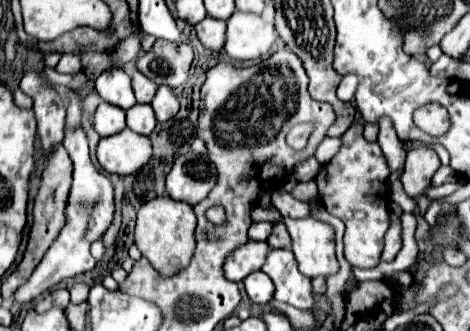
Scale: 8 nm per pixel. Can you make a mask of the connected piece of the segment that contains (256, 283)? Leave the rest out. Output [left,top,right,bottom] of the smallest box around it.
[244,272,274,304]

